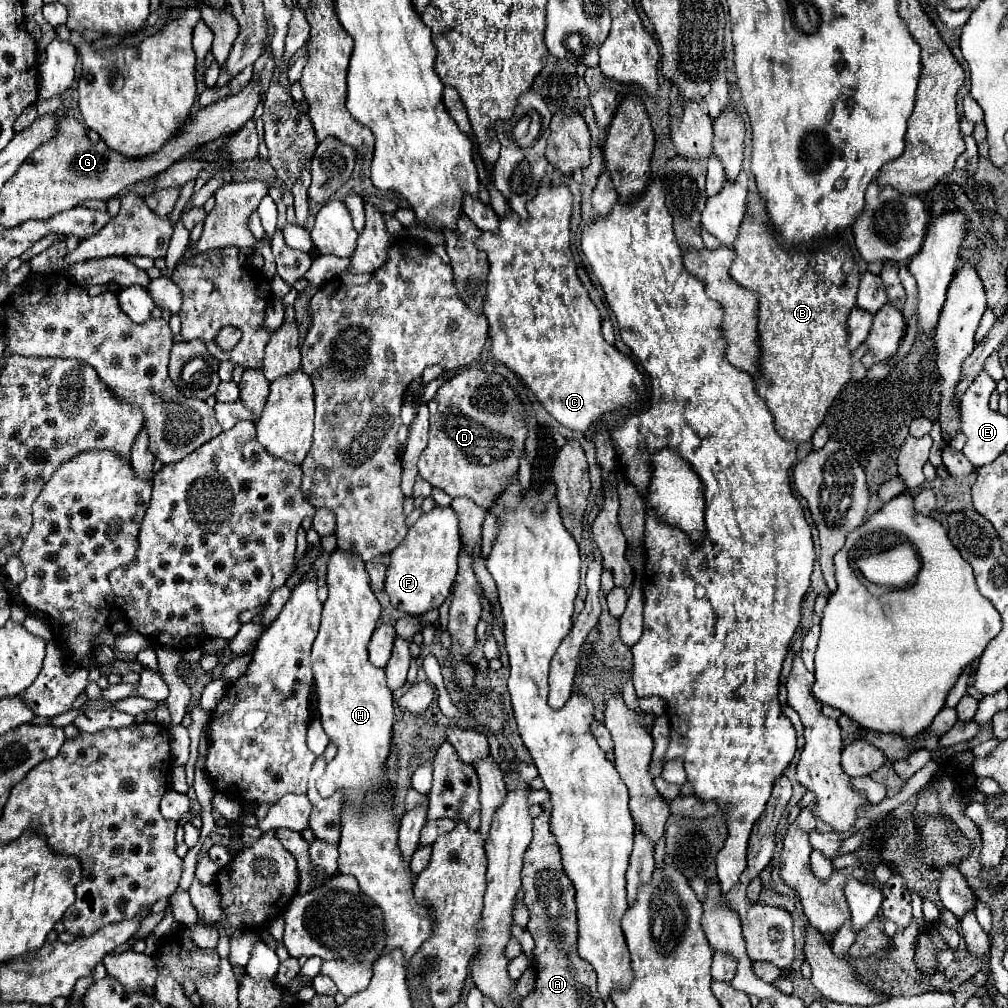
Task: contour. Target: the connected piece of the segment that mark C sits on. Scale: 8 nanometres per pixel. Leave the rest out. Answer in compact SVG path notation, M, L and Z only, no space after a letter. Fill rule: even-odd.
M539 186L535 198L531 202L527 202L527 212L529 212L529 218L527 220L521 220L515 212L509 212L505 216L499 218L499 232L483 232L479 236L479 240L475 242L475 246L479 246L485 254L487 254L487 260L489 260L489 278L487 278L487 294L485 294L485 304L483 304L483 314L487 316L489 320L489 338L491 338L491 354L497 362L505 364L507 368L511 368L515 374L521 376L521 380L531 388L531 392L537 396L537 400L545 406L545 410L563 426L571 428L571 430L577 430L577 432L583 432L583 434L589 434L589 430L599 424L601 416L605 412L613 412L617 408L623 408L623 406L633 406L637 400L639 400L639 394L643 392L643 376L641 372L635 368L635 364L625 356L621 354L615 346L607 344L605 338L601 336L601 314L597 310L597 306L591 302L589 298L589 292L585 290L585 286L581 284L581 280L577 278L577 272L575 272L575 262L573 262L573 254L571 254L571 248L569 248L569 218L571 218L571 192L567 190L567 186Z

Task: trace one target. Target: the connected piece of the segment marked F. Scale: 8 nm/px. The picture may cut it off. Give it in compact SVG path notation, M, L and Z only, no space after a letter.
M433 508L409 528L403 542L391 552L391 564L387 568L385 590L391 598L391 604L409 616L421 616L433 608L439 608L457 574L457 558L461 550L459 540L459 516L453 508Z

